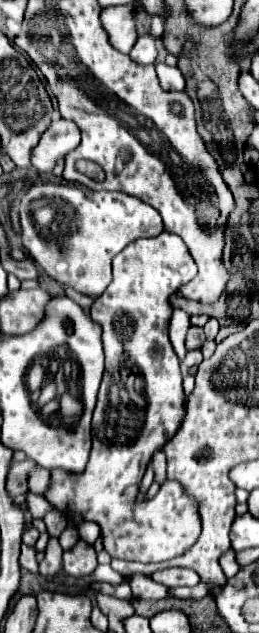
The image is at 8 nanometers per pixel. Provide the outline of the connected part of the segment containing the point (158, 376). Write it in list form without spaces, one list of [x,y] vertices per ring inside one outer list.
[[[164,231],[154,239],[138,239],[114,259],[114,281],[98,297],[98,301],[94,301],[90,309],[90,317],[102,325],[102,343],[106,353],[106,371],[92,419],[90,461],[80,473],[52,469],[50,485],[44,497],[58,511],[62,507],[68,507],[84,521],[98,523],[104,549],[116,559],[160,563],[186,553],[198,541],[198,503],[182,489],[179,482],[166,480],[152,499],[138,499],[140,481],[150,463],[150,457],[178,433],[186,415],[186,395],[182,389],[180,361],[168,339],[168,321],[172,313],[168,297],[176,293],[178,287],[190,281],[194,275],[194,259],[190,257],[190,251],[178,235]]]

